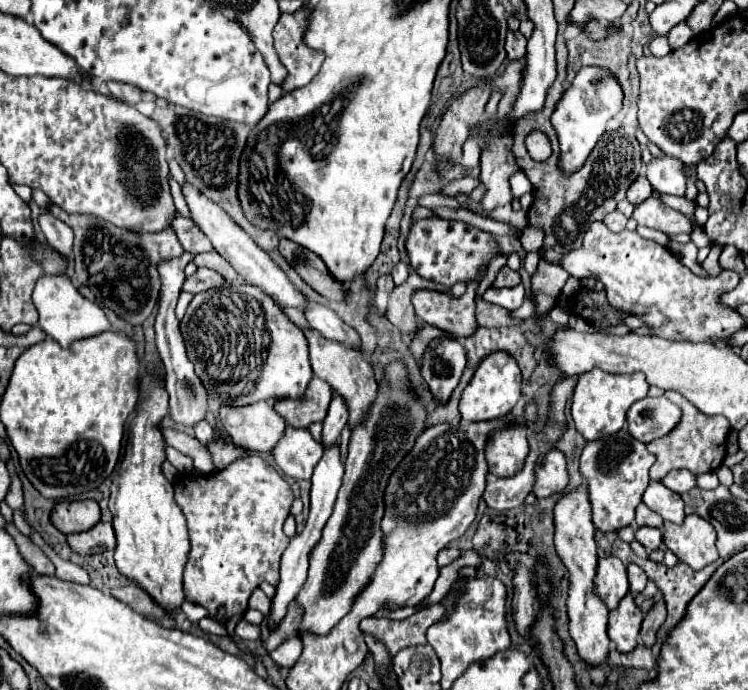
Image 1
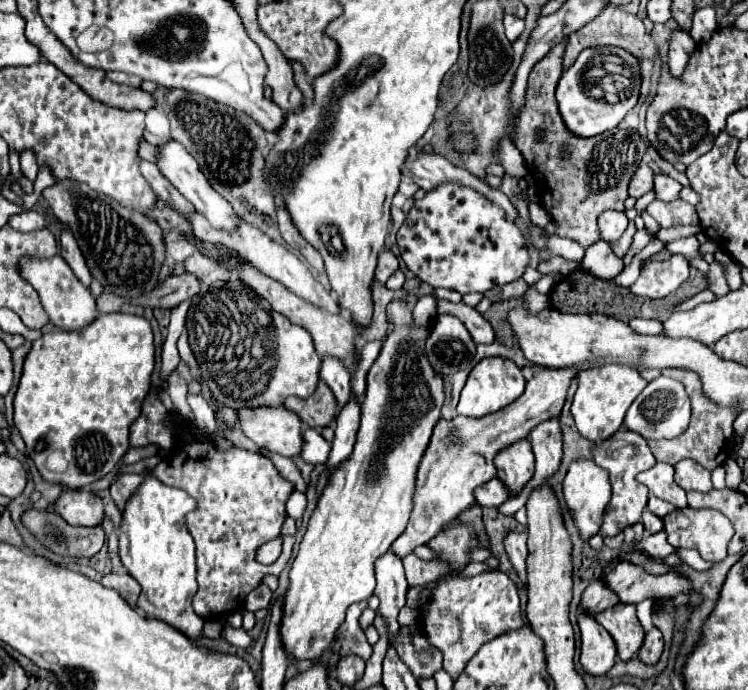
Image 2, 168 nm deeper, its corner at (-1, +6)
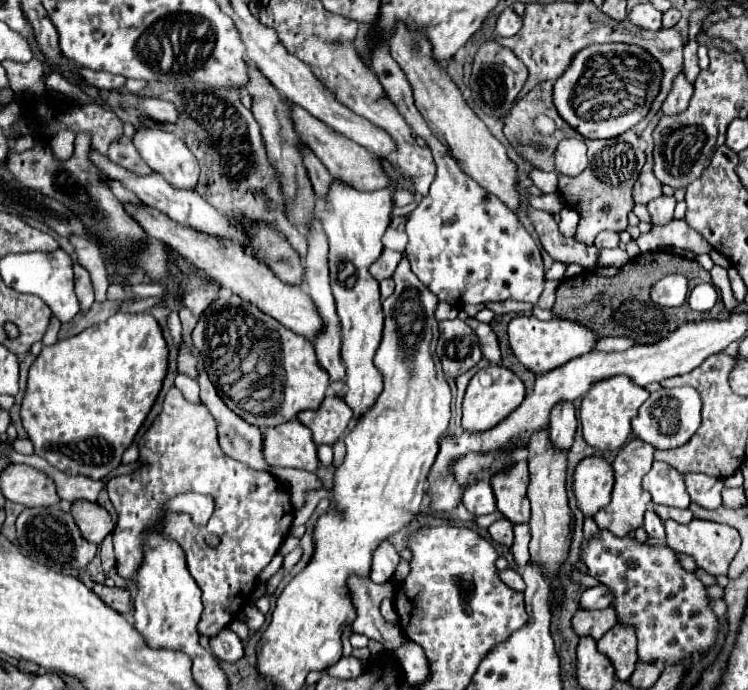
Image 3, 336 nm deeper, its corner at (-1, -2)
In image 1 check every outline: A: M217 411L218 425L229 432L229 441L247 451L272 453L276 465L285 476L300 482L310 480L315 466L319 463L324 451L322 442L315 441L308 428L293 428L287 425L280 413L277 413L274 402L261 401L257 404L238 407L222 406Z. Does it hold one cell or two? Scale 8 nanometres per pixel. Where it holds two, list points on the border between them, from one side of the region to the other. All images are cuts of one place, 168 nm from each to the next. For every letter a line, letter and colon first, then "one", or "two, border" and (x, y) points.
A: two, border (288, 426), (283, 436), (272, 449), (272, 452)

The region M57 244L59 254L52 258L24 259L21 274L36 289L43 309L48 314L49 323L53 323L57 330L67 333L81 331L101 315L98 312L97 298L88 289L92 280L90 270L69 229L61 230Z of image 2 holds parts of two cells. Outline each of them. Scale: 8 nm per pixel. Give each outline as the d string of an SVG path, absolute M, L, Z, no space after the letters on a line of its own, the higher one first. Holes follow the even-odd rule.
M62 229L57 240L59 255L68 263L74 275L85 287L91 285L91 274L74 235L69 229Z
M53 255L52 258L24 259L21 274L36 289L43 309L48 314L49 323L53 323L57 330L67 333L81 331L101 315L98 312L97 298L93 296L89 287L85 287L78 280L61 255Z

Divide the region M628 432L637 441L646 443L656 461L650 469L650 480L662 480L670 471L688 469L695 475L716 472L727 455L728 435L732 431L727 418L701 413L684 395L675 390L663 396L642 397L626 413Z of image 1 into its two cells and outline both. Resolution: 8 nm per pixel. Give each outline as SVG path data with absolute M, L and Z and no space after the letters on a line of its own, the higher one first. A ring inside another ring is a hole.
M675 390L665 391L664 395L679 406L682 417L672 433L646 444L647 450L656 458L650 469L650 480L662 480L675 469L688 469L695 475L716 472L727 455L728 435L732 431L730 421L719 415L709 416L701 413L684 395Z
M665 395L658 397L642 397L631 405L626 413L628 432L637 441L651 443L656 439L672 433L680 424L681 409Z

